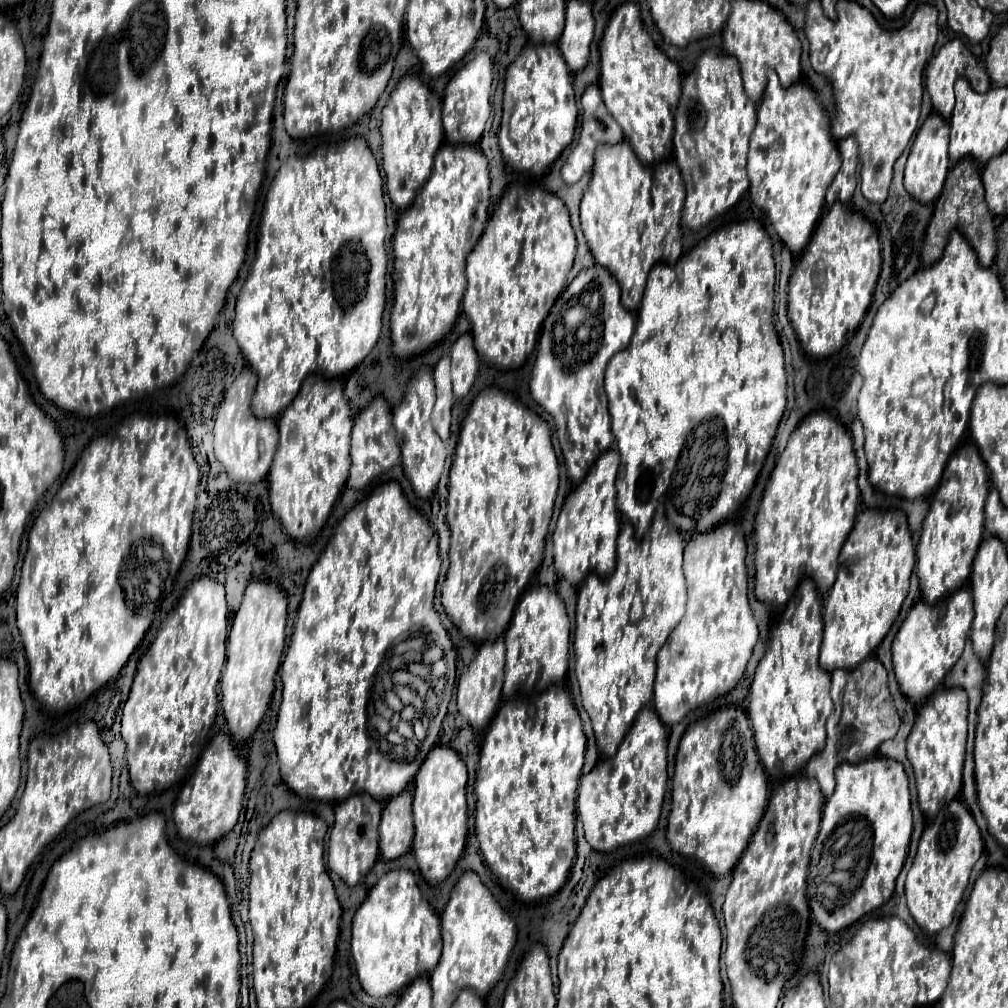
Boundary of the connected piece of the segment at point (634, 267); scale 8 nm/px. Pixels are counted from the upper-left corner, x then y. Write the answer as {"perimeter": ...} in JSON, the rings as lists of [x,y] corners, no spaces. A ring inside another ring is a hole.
{"perimeter":[[[622,141],[620,145],[604,145],[604,149],[596,153],[592,181],[580,205],[582,231],[586,237],[586,245],[592,251],[596,263],[608,269],[610,275],[618,281],[622,293],[622,305],[628,311],[636,311],[640,307],[644,287],[646,287],[646,277],[652,265],[656,261],[670,261],[670,265],[676,265],[676,261],[682,255],[680,215],[682,215],[684,197],[686,197],[686,189],[676,161],[662,161],[652,167],[646,167],[638,161],[628,141]]]}

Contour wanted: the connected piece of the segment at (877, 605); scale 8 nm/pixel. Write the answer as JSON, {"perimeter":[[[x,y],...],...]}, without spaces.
{"perimeter":[[[896,509],[860,513],[840,551],[838,577],[824,603],[824,639],[820,649],[820,667],[824,671],[854,669],[874,655],[902,609],[912,569],[914,545],[906,514]]]}

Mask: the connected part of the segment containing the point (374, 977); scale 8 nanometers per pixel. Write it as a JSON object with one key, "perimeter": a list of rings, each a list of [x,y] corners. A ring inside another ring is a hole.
{"perimeter":[[[396,869],[380,877],[356,911],[352,925],[352,957],[362,989],[374,997],[400,993],[418,977],[428,977],[442,953],[440,921],[424,901],[412,871]]]}

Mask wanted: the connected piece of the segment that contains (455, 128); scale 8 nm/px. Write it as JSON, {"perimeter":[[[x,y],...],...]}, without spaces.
{"perimeter":[[[478,53],[470,59],[448,83],[444,93],[442,123],[446,141],[452,145],[476,145],[480,139],[488,115],[490,115],[490,89],[492,89],[492,59],[488,53]]]}

